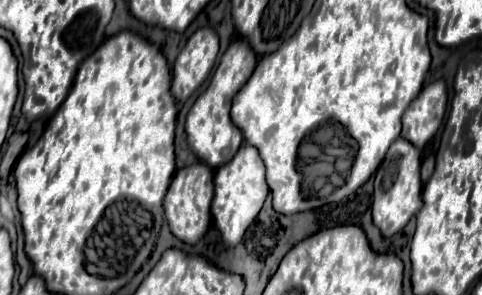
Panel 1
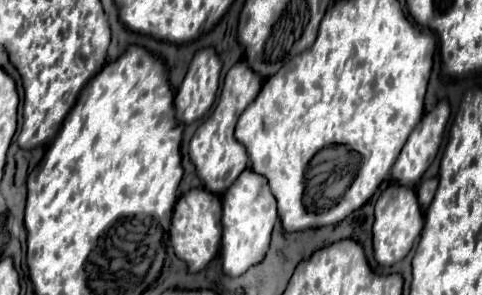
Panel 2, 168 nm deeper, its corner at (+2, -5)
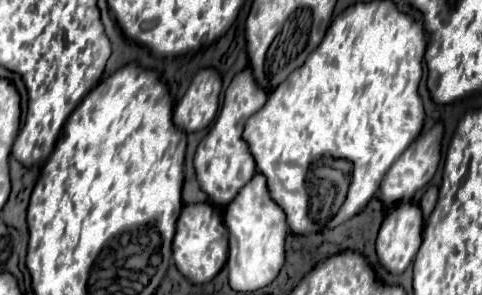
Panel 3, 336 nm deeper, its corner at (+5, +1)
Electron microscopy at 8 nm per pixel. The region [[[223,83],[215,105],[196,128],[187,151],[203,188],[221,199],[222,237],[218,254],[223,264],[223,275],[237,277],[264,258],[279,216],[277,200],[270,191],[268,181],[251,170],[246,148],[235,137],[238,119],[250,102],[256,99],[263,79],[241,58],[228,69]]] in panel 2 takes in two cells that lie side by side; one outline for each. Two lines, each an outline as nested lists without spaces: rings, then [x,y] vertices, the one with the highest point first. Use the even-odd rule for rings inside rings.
[[[241,58],[228,69],[223,83],[215,105],[196,128],[187,148],[189,158],[203,182],[203,188],[216,195],[222,195],[230,185],[233,185],[241,172],[250,167],[246,148],[235,137],[235,128],[243,110],[256,99],[263,79],[247,66],[244,58]]]
[[[251,167],[245,168],[219,198],[222,205],[222,237],[218,254],[223,264],[223,275],[237,277],[261,262],[266,255],[272,230],[279,219],[277,200],[266,178],[251,170]]]

